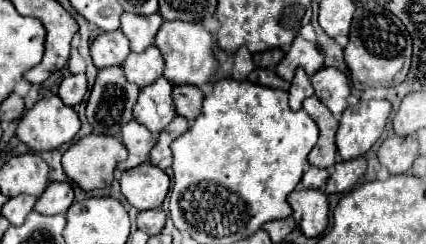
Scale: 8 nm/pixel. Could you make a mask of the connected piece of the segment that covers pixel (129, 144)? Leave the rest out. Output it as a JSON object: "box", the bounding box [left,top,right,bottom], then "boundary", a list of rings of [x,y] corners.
{"box":[118,120,156,170],"boundary":[[[130,120],[126,126],[122,126],[122,142],[128,148],[130,156],[118,168],[130,170],[148,160],[148,154],[154,148],[156,138],[154,138],[154,134],[150,134],[150,130],[146,130],[146,126]]]}

